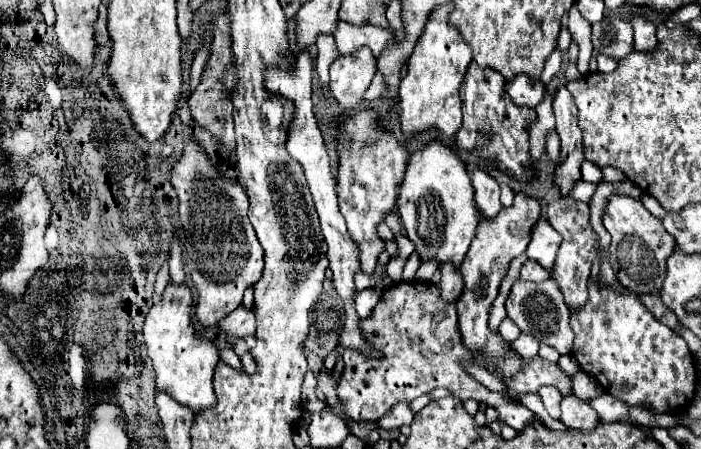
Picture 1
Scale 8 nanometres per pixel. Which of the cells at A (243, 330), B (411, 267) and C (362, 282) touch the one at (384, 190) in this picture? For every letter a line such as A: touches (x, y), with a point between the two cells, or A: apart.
A: apart
B: apart
C: touches (366, 273)

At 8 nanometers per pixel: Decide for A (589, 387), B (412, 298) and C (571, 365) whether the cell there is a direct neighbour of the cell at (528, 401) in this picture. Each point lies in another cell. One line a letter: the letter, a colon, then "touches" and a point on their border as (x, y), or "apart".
A: apart
B: touches (528, 409)
C: apart

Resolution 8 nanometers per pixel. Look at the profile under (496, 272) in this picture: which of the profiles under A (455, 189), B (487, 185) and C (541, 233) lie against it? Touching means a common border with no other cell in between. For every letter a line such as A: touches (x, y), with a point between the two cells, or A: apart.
A: touches (471, 242)
B: touches (493, 217)
C: touches (530, 233)

